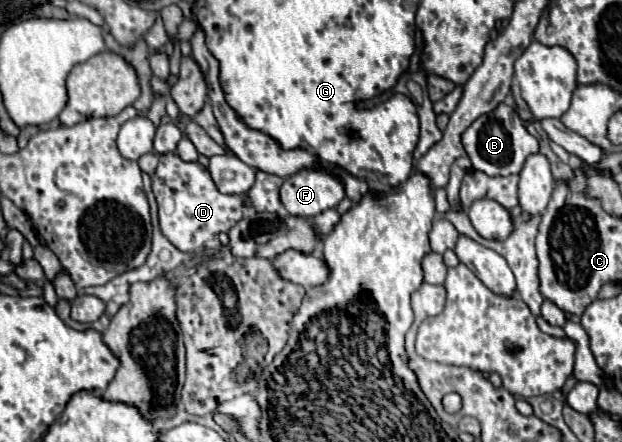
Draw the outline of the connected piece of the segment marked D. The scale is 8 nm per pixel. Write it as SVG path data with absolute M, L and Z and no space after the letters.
M179 155L161 157L159 165L153 173L153 193L159 205L159 223L161 231L177 249L199 253L203 245L213 239L217 233L227 233L241 217L241 201L245 195L223 195L215 187L209 171L205 171L199 163L185 163Z

